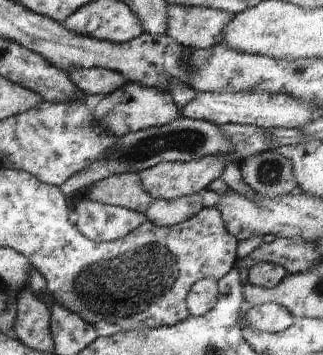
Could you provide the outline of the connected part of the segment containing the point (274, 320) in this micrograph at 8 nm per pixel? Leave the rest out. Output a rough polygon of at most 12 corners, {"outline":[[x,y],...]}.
{"outline":[[277,302],[250,308],[254,330],[279,333],[297,317]]}

